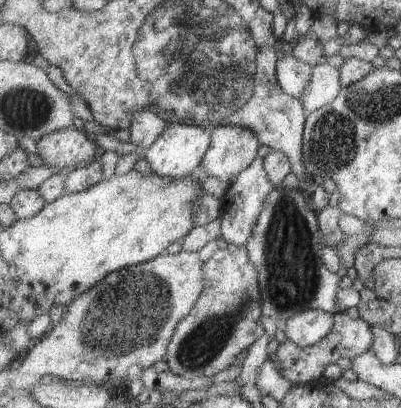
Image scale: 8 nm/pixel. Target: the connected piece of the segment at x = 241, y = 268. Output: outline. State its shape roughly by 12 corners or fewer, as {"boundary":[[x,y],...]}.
{"boundary":[[229,244],[168,346],[169,370],[212,378],[266,333],[258,268]]}

